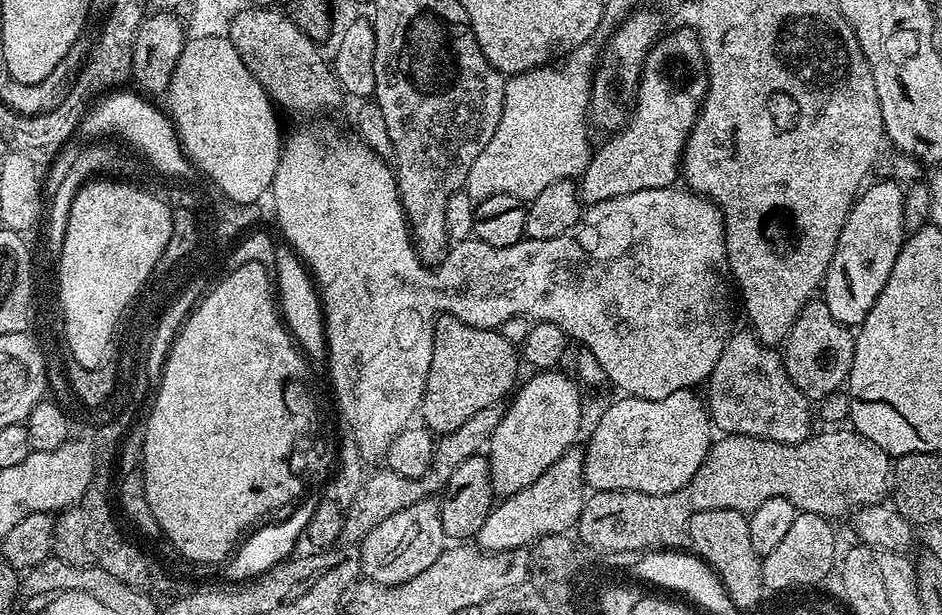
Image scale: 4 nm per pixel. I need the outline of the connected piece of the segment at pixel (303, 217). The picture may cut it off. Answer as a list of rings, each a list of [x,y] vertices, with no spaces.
[[[332,128],[298,129],[289,140],[287,137],[287,139],[283,141],[280,149],[278,170],[274,174],[274,182],[270,189],[270,197],[272,196],[272,204],[276,207],[276,220],[280,223],[280,232],[285,236],[283,239],[286,241],[287,246],[289,246],[293,252],[303,260],[303,264],[311,273],[311,277],[315,281],[315,288],[319,292],[321,306],[324,311],[325,338],[327,340],[326,369],[328,368],[329,374],[332,375],[332,392],[336,395],[336,404],[340,407],[341,418],[348,420],[347,435],[355,441],[360,453],[363,454],[365,461],[372,462],[372,460],[380,460],[381,458],[384,458],[388,452],[388,448],[391,446],[391,443],[394,442],[396,436],[399,435],[404,428],[407,428],[413,423],[414,418],[412,418],[412,415],[414,415],[415,412],[417,415],[417,413],[421,411],[424,403],[424,387],[426,386],[426,378],[430,374],[430,358],[432,357],[432,347],[434,346],[434,326],[436,325],[436,317],[441,314],[458,316],[461,318],[476,318],[472,316],[480,316],[478,324],[481,328],[499,329],[508,319],[513,319],[515,316],[527,316],[532,322],[545,320],[551,324],[556,324],[561,330],[563,330],[564,335],[575,341],[577,345],[590,349],[594,354],[594,358],[598,358],[598,363],[602,365],[602,370],[604,371],[607,383],[609,385],[613,384],[616,388],[621,388],[619,391],[625,396],[637,396],[638,398],[650,398],[653,400],[654,398],[666,398],[670,394],[674,394],[674,390],[686,390],[687,388],[695,389],[697,387],[696,384],[703,385],[705,381],[707,381],[708,375],[714,370],[714,362],[718,362],[718,358],[722,358],[722,350],[727,346],[728,338],[734,331],[734,325],[732,325],[732,296],[734,300],[734,292],[730,287],[728,251],[726,250],[726,242],[724,241],[724,215],[720,212],[719,208],[708,199],[708,197],[698,196],[695,192],[685,190],[680,186],[659,188],[658,190],[638,190],[634,194],[622,194],[621,196],[610,198],[606,202],[598,202],[597,204],[585,207],[580,220],[574,222],[574,226],[570,226],[570,230],[566,230],[566,234],[562,234],[558,238],[546,238],[545,240],[529,240],[525,238],[518,241],[514,246],[502,246],[501,248],[495,248],[494,246],[490,246],[486,242],[482,242],[475,238],[467,238],[468,240],[464,240],[460,244],[460,273],[457,274],[456,280],[443,280],[442,277],[435,276],[435,274],[432,273],[435,271],[433,271],[431,267],[424,265],[416,257],[416,249],[412,240],[410,225],[405,217],[404,207],[400,201],[400,188],[396,184],[396,174],[393,165],[389,163],[387,159],[379,156],[378,153],[364,143],[362,139],[353,139],[354,140],[351,140],[348,136],[339,136],[339,134]]]

